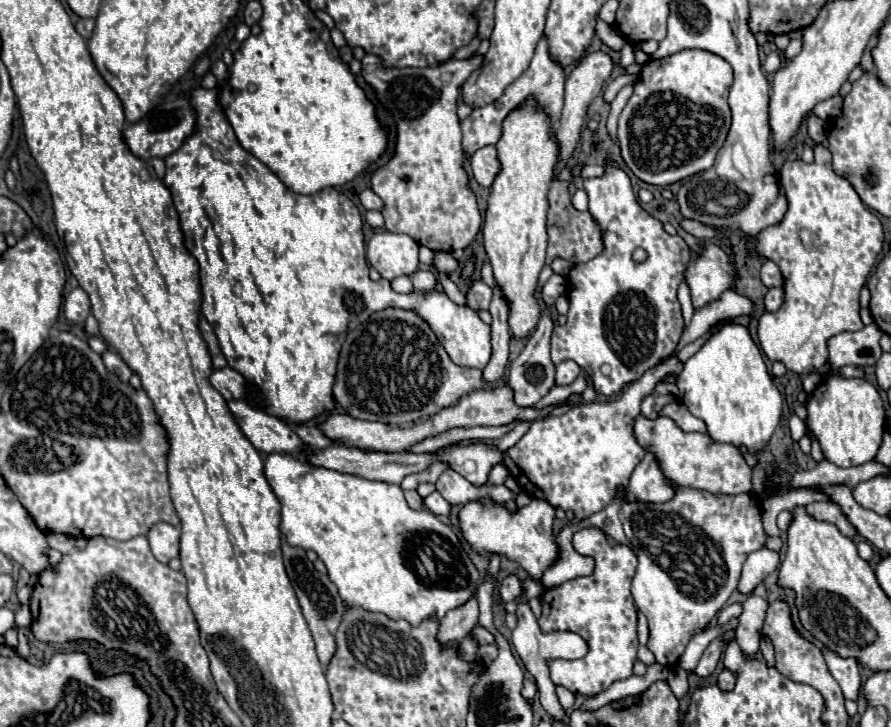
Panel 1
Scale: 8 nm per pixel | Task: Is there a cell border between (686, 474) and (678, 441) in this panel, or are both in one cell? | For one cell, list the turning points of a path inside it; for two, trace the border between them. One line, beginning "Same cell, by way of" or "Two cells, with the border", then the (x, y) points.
Same cell, by way of (680, 474), (667, 441)

